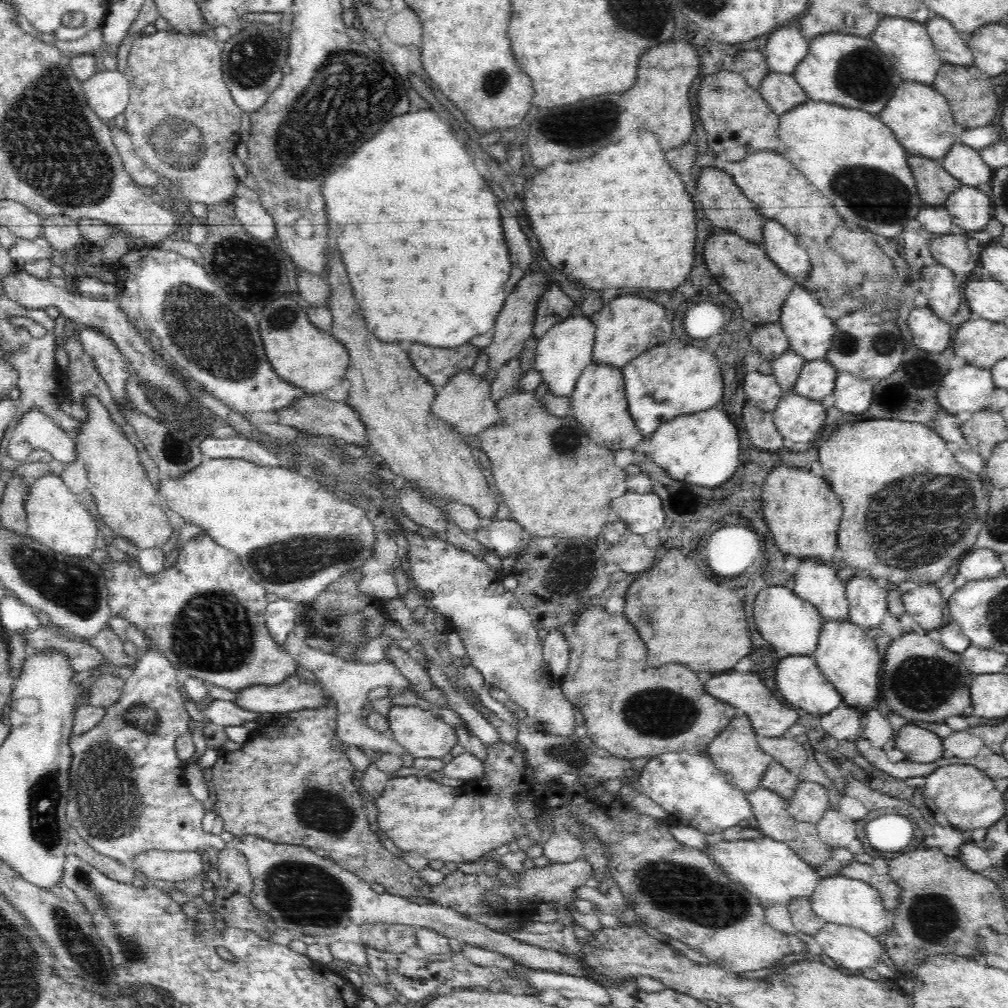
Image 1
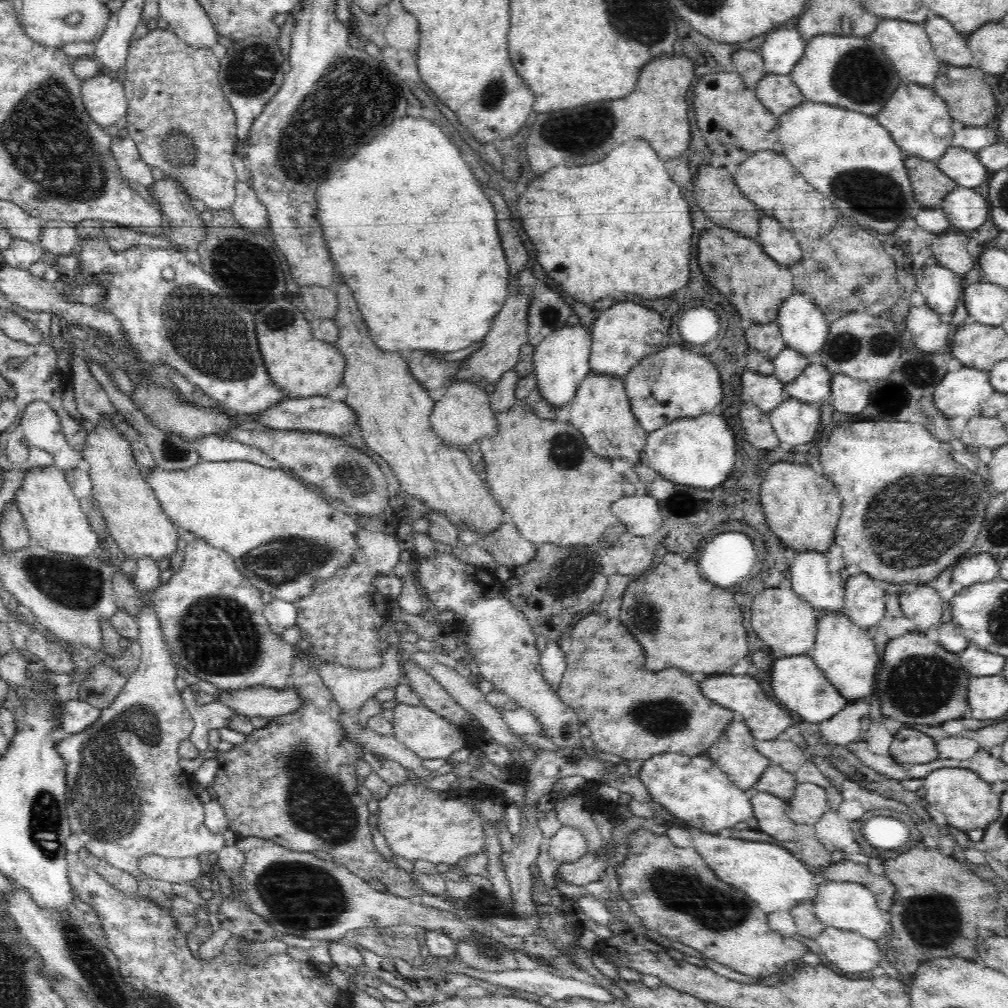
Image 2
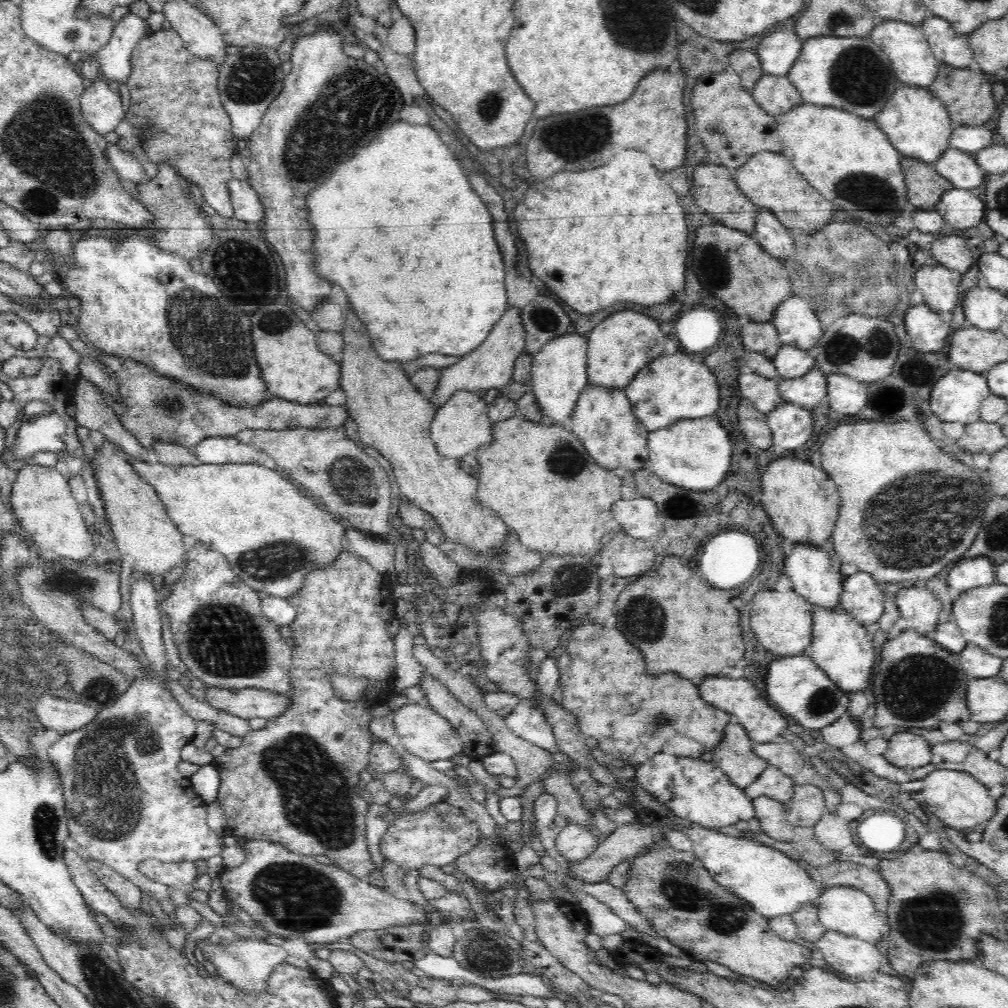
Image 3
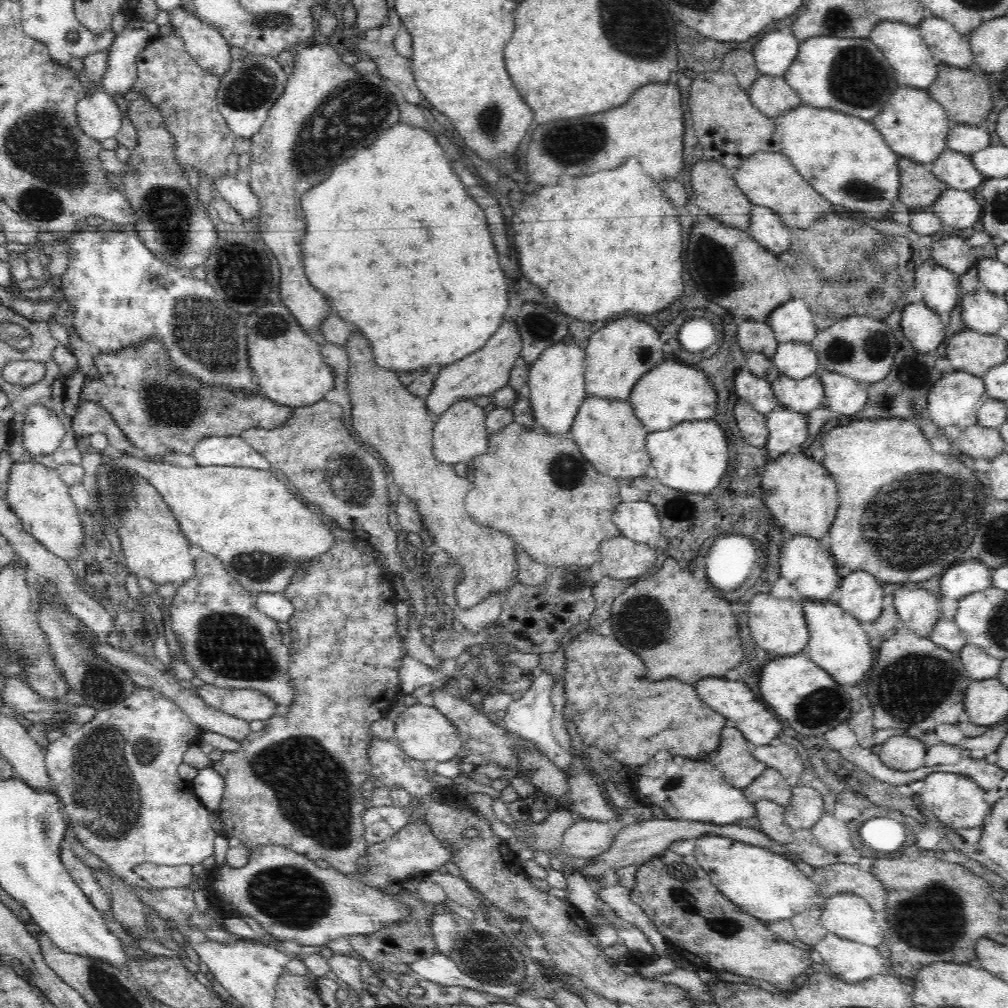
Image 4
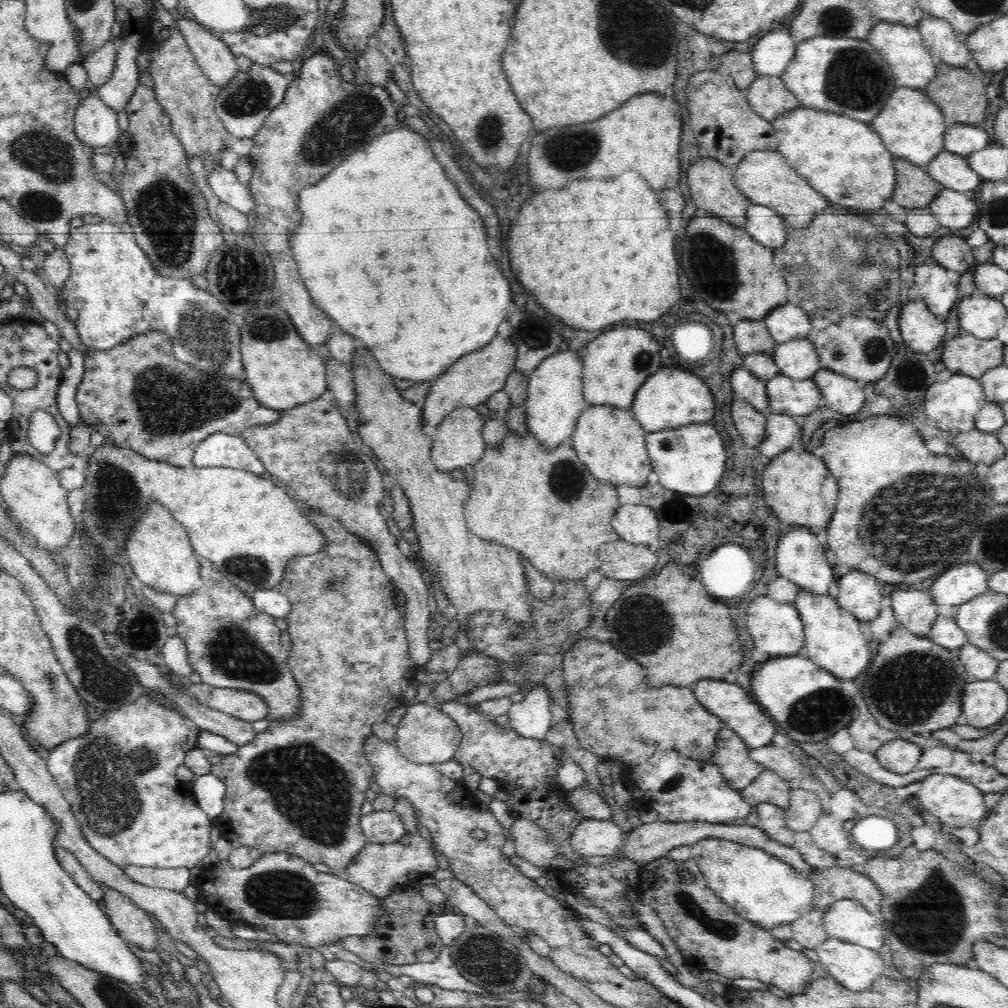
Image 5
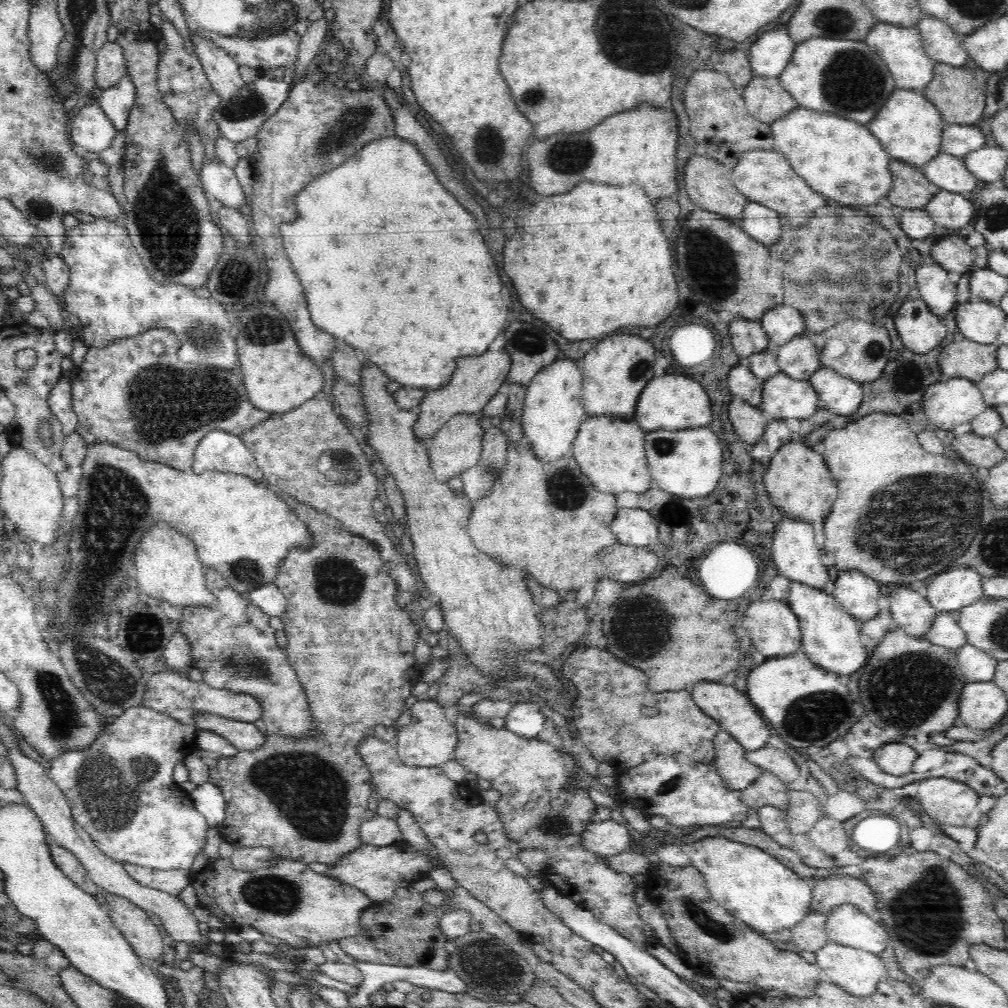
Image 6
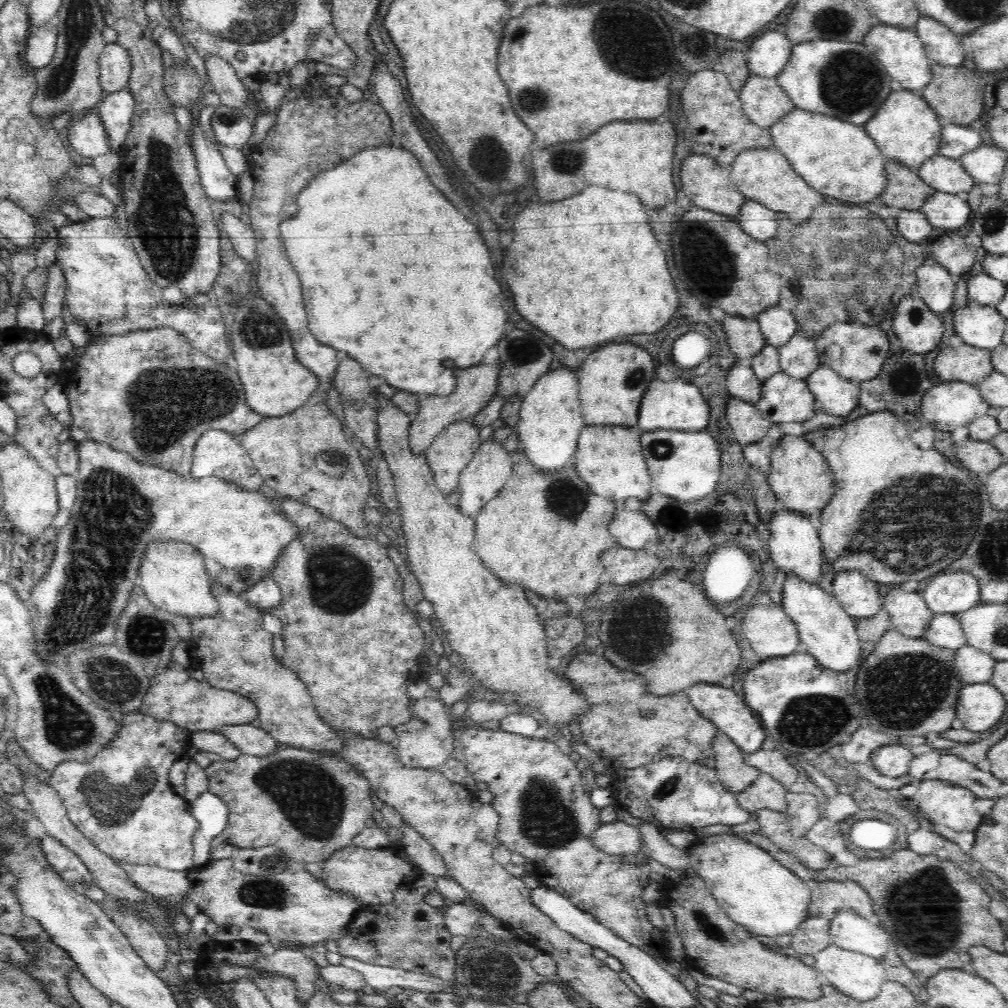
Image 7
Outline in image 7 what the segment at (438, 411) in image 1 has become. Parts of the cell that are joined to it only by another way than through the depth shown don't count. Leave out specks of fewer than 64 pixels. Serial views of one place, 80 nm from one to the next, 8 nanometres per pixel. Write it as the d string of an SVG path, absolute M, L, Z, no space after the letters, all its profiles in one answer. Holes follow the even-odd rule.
M471 419L456 420L424 450L435 484L445 496L457 489L460 473L482 446L478 431Z

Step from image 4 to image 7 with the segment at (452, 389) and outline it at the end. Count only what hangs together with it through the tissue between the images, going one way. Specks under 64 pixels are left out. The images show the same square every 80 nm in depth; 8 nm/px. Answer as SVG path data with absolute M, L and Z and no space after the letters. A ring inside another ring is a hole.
M496 360L492 364L486 366L483 364L465 369L458 370L456 374L456 388L452 394L448 396L430 396L423 397L419 404L418 413L409 426L409 445L414 456L424 453L431 442L452 422L456 420L471 419L474 415L481 412L495 396L498 384L498 373L502 368L502 363Z

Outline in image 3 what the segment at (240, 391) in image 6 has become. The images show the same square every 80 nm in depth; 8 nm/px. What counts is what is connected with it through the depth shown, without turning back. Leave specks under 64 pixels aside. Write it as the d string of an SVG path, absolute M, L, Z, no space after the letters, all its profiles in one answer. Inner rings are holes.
M100 354L106 373L117 384L120 400L102 393L108 407L116 413L124 428L128 429L144 448L152 449L154 440L166 444L179 444L189 450L209 436L236 437L244 429L280 430L291 428L338 428L344 426L348 412L343 406L329 406L326 402L298 404L272 398L256 408L241 408L222 402L216 396L202 394L188 383L169 380L136 360Z

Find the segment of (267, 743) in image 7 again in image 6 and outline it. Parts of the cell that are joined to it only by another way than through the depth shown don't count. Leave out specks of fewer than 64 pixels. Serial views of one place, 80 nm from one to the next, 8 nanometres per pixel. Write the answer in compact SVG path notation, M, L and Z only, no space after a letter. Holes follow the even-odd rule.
M196 712L194 717L199 730L212 731L227 738L239 751L256 750L266 742L265 732L251 722L224 718L209 712Z

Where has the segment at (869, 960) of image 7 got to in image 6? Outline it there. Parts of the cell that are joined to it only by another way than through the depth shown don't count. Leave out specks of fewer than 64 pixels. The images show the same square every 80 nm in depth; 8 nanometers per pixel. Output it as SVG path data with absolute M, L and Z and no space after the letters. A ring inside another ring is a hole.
M829 940L815 955L816 965L822 970L824 977L856 996L872 996L876 992L877 984L886 978L884 962L876 954L860 948L850 948Z

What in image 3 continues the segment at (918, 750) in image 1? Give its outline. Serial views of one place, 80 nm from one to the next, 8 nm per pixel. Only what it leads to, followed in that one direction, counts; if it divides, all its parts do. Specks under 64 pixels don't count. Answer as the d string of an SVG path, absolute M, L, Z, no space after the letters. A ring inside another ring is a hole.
M900 732L893 734L888 741L888 748L883 755L890 764L902 768L918 768L930 763L932 746L920 736Z

